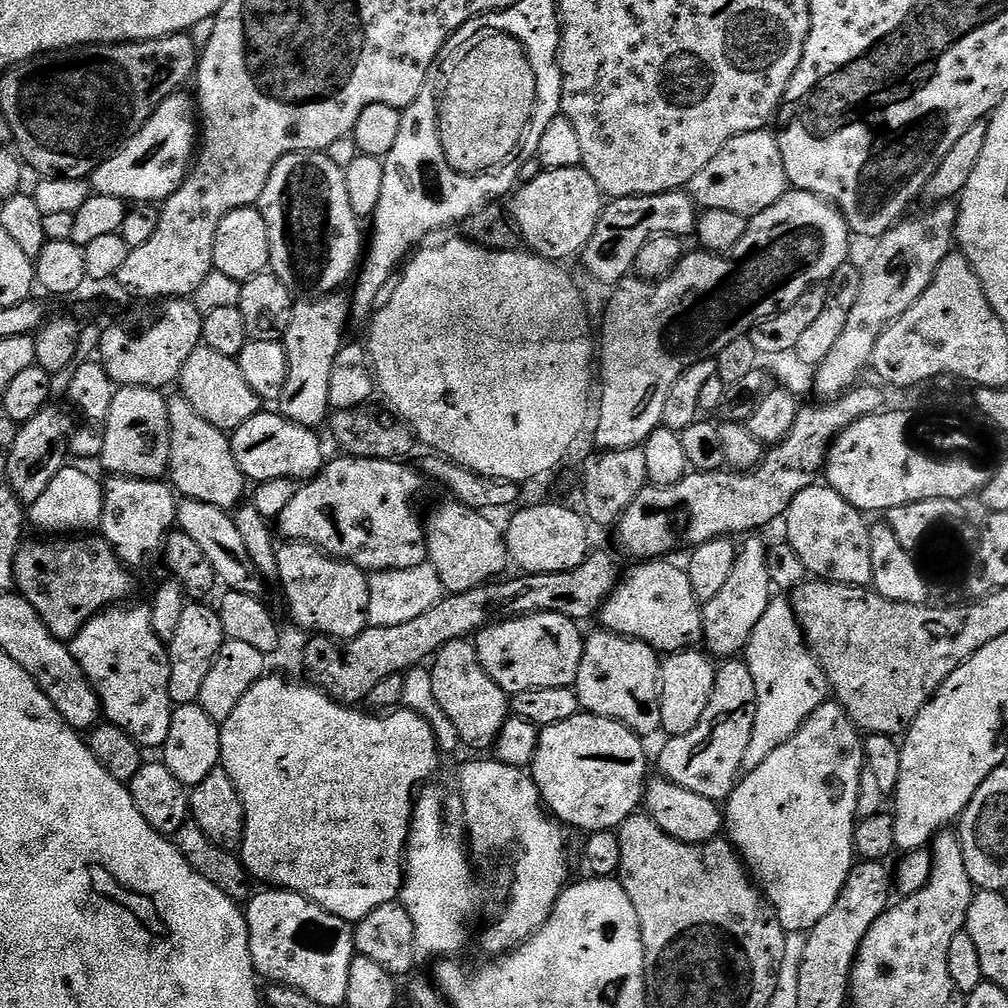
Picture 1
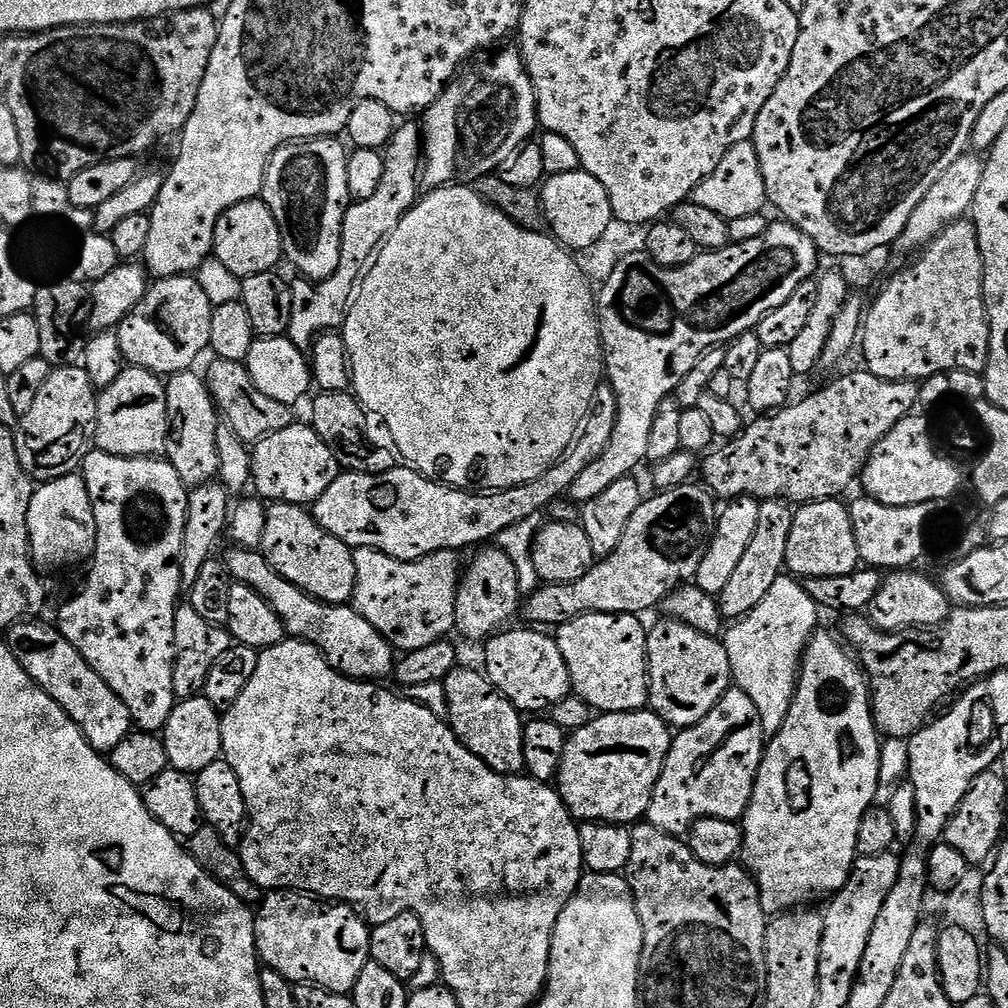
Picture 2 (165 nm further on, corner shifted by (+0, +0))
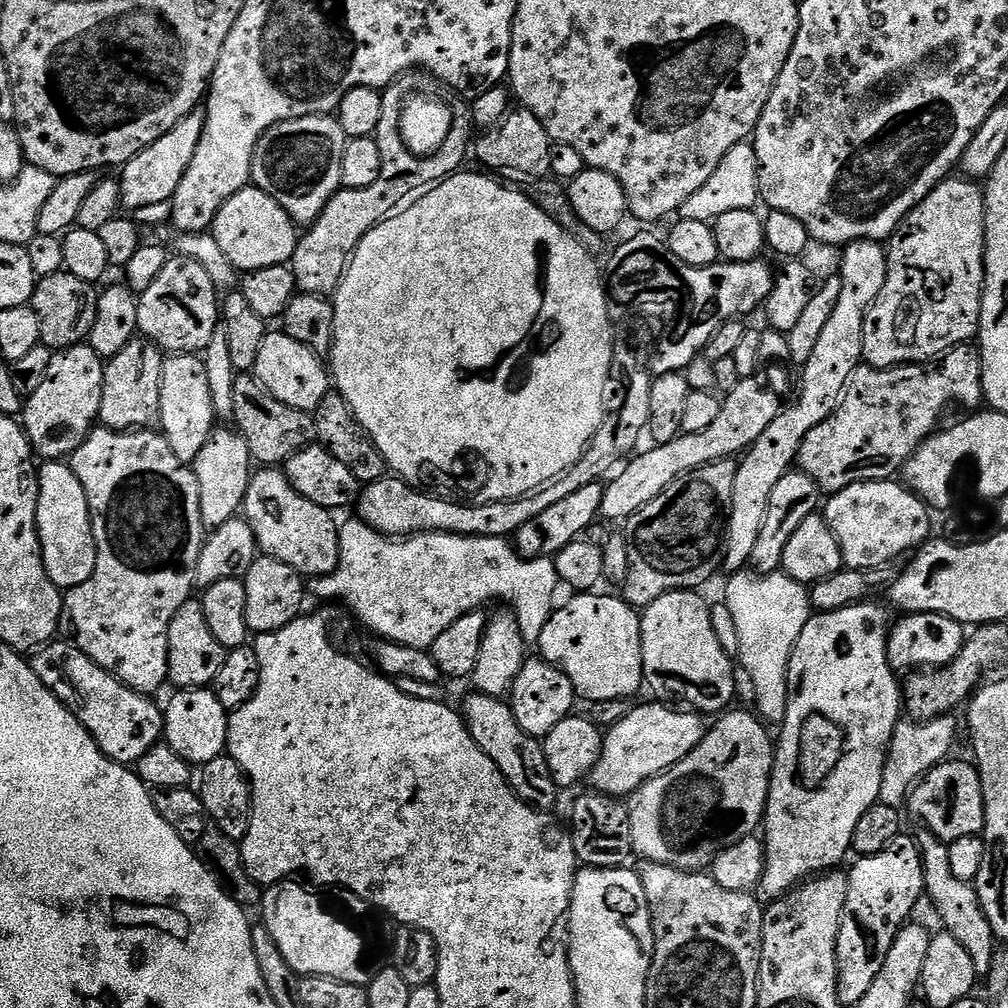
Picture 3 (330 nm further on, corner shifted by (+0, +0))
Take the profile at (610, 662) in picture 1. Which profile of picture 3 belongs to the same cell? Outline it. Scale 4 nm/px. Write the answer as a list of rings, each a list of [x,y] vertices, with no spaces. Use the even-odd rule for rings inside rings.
[[[595,591],[572,594],[557,607],[540,635],[539,655],[570,678],[581,701],[628,700],[644,684],[641,613],[619,595],[596,595],[600,594]]]

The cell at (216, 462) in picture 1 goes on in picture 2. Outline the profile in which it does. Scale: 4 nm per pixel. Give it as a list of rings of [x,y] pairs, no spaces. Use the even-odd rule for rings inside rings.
[[[196,370],[175,372],[173,376],[167,377],[164,389],[168,415],[168,441],[164,456],[168,464],[174,466],[174,470],[178,470],[178,478],[182,478],[185,488],[189,490],[213,483],[218,477],[218,426],[222,417],[216,411],[216,403],[212,401],[207,379],[201,373],[199,376]]]

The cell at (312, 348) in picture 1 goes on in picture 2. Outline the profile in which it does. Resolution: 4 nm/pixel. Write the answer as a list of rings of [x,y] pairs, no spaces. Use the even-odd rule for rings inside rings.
[[[401,123],[397,127],[396,132],[392,135],[392,141],[388,143],[388,147],[383,149],[384,153],[384,165],[386,166],[386,174],[382,174],[382,186],[378,186],[378,190],[373,194],[371,198],[359,202],[349,203],[346,214],[344,215],[344,221],[342,222],[342,250],[340,251],[340,261],[338,262],[338,270],[334,270],[334,274],[330,278],[321,280],[319,282],[313,282],[307,278],[296,278],[291,281],[292,285],[292,305],[290,306],[290,326],[287,330],[287,338],[290,342],[294,342],[294,346],[308,350],[311,349],[312,343],[323,334],[323,332],[334,332],[343,329],[344,320],[348,316],[348,310],[352,307],[352,301],[354,299],[354,293],[357,291],[358,285],[365,272],[368,271],[375,255],[384,247],[384,241],[387,240],[389,234],[396,229],[396,223],[400,221],[407,213],[409,208],[416,203],[418,196],[416,192],[416,180],[418,184],[418,177],[422,172],[422,132],[419,127],[416,128],[412,124]]]

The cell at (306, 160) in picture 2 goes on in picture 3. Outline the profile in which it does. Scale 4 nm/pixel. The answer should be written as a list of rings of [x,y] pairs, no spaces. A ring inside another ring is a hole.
[[[335,115],[307,116],[306,118],[294,118],[281,124],[274,125],[258,142],[252,159],[251,183],[260,188],[270,198],[274,198],[290,214],[297,225],[310,226],[320,217],[326,202],[340,191],[342,185],[342,154],[346,137],[339,119]]]

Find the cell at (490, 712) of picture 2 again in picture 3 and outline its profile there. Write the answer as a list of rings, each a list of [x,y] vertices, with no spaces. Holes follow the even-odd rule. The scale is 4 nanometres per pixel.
[[[473,691],[471,695],[464,700],[462,715],[464,725],[470,730],[474,742],[478,742],[486,758],[490,758],[494,766],[498,766],[498,770],[520,799],[534,808],[552,810],[558,789],[550,774],[550,766],[546,766],[543,743],[537,737],[526,734],[522,726],[518,726],[511,707],[501,697],[487,696],[477,691]]]

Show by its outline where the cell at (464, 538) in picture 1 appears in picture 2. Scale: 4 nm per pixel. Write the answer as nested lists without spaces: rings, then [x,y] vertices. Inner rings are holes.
[[[484,546],[472,561],[467,561],[460,578],[460,589],[456,595],[455,631],[468,640],[487,641],[505,627],[512,615],[522,608],[522,593],[518,582],[518,570],[514,562],[499,546]]]

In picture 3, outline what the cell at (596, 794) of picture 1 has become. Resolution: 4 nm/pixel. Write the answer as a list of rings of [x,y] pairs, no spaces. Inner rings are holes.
[[[659,702],[651,703],[640,704],[637,708],[636,705],[629,707],[626,718],[622,718],[622,722],[618,722],[604,732],[604,745],[590,777],[591,787],[595,791],[617,798],[631,797],[632,793],[638,791],[645,782],[653,780],[655,776],[661,776],[675,764],[682,762],[682,758],[686,758],[686,754],[690,754],[690,750],[694,750],[694,746],[702,742],[706,731],[703,715],[691,710],[677,710],[675,707]]]

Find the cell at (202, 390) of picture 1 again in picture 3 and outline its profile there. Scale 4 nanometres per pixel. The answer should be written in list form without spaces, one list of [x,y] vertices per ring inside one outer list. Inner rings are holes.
[[[240,374],[236,377],[232,420],[242,438],[246,438],[246,446],[253,461],[260,466],[287,465],[291,456],[304,448],[313,447],[316,440],[315,415],[294,410],[294,406],[286,406],[286,402],[278,402],[278,398],[267,392],[252,374]]]

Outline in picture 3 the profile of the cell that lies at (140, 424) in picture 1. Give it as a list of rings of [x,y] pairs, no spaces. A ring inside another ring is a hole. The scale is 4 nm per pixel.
[[[137,338],[105,363],[102,406],[98,417],[103,427],[115,432],[131,432],[151,429],[159,421],[164,361],[165,357],[152,341]]]

